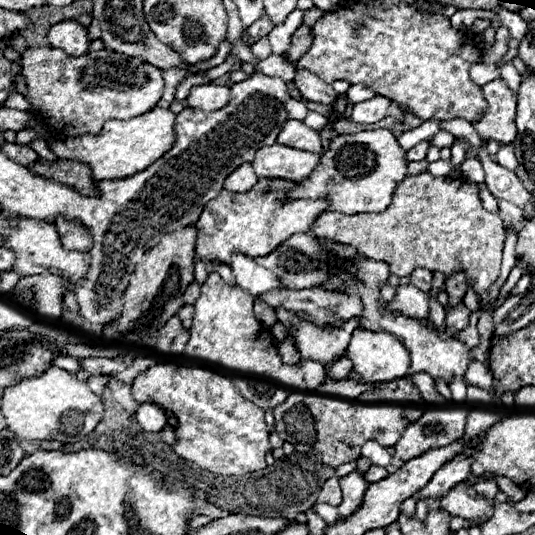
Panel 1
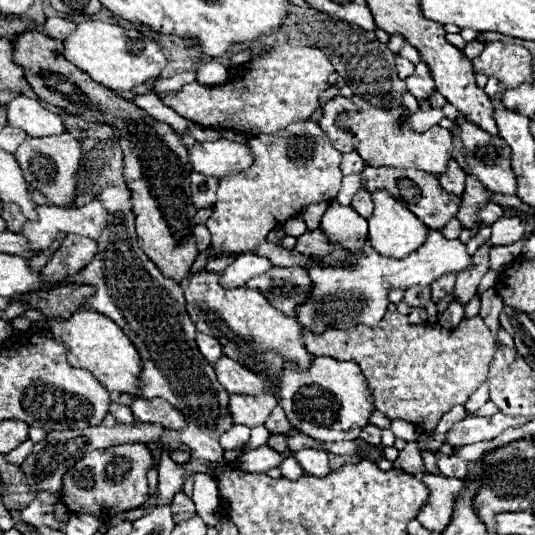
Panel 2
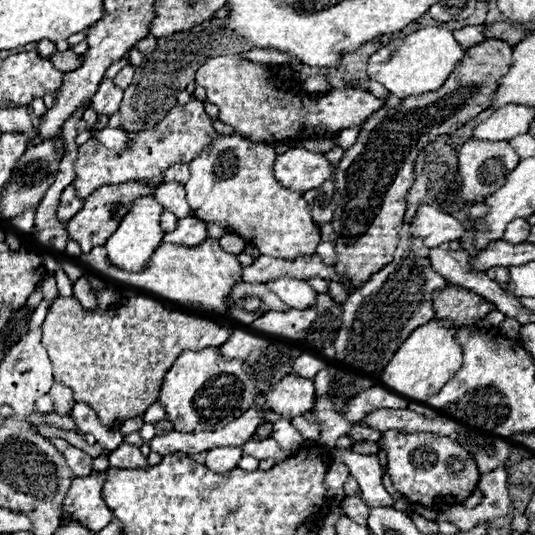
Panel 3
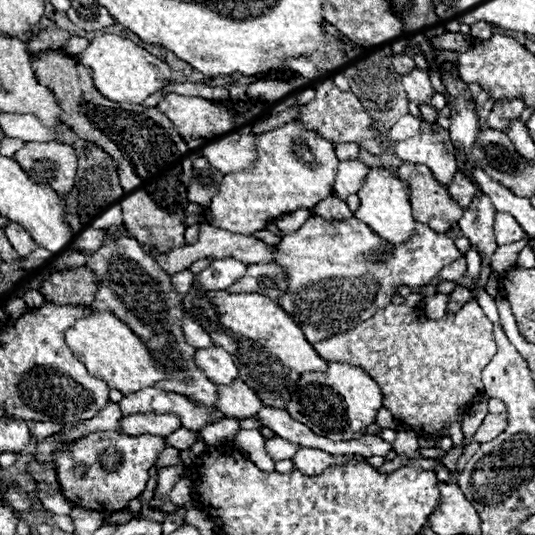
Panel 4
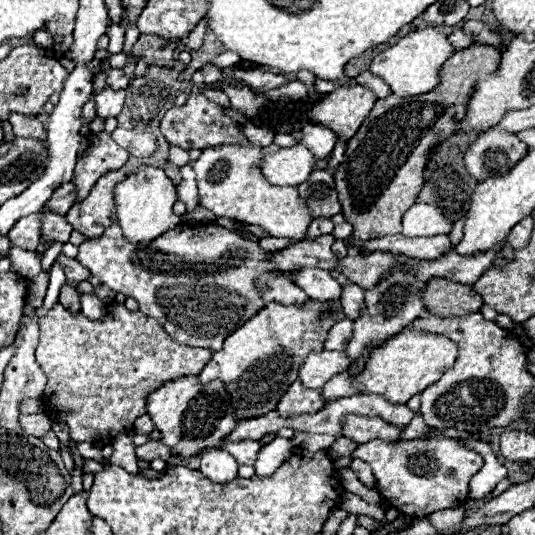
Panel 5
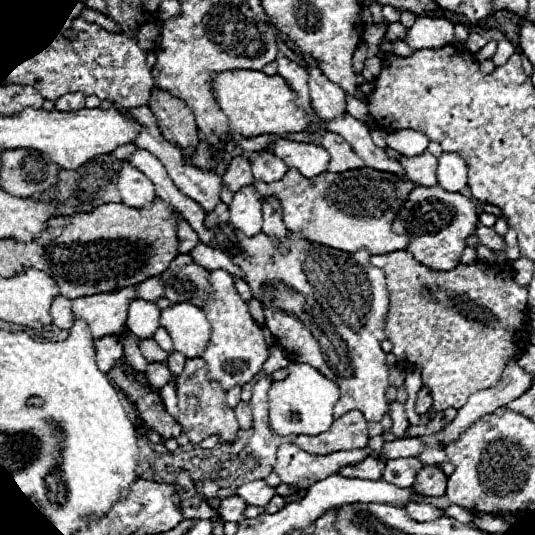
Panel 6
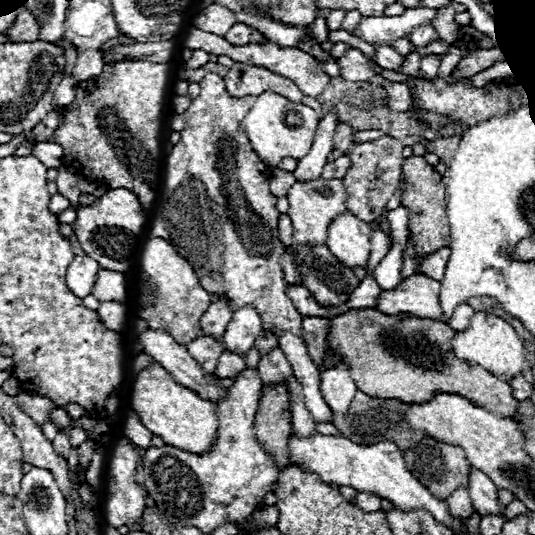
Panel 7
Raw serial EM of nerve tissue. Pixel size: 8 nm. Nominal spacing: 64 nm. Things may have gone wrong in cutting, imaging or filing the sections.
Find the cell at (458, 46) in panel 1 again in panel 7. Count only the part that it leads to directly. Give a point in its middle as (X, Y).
(4, 279)

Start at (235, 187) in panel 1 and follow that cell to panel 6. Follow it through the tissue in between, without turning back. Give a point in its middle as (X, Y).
(266, 168)

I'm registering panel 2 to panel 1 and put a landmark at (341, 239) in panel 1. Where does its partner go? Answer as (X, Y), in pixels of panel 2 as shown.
(326, 325)

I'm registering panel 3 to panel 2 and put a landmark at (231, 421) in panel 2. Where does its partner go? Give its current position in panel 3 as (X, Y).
(308, 409)

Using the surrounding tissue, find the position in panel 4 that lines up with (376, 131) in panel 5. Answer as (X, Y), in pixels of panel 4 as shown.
(164, 141)

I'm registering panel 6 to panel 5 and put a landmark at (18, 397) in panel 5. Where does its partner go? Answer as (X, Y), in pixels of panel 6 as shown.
(530, 367)

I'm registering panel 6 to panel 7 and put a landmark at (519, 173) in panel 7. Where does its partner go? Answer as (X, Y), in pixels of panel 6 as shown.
(77, 467)

